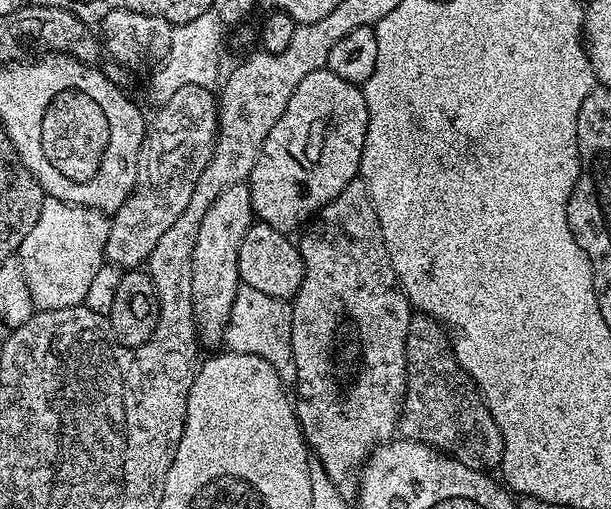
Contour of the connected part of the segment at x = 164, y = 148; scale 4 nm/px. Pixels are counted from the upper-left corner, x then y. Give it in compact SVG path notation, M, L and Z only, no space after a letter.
M182 87L155 113L156 118L153 121L151 118L147 126L144 146L136 161L135 190L126 203L111 214L108 223L104 255L109 266L121 265L124 271L141 268L152 257L154 247L158 247L158 239L162 239L178 215L186 211L186 203L190 203L190 195L194 195L198 175L206 171L206 163L210 163L216 150L218 101L211 88Z

